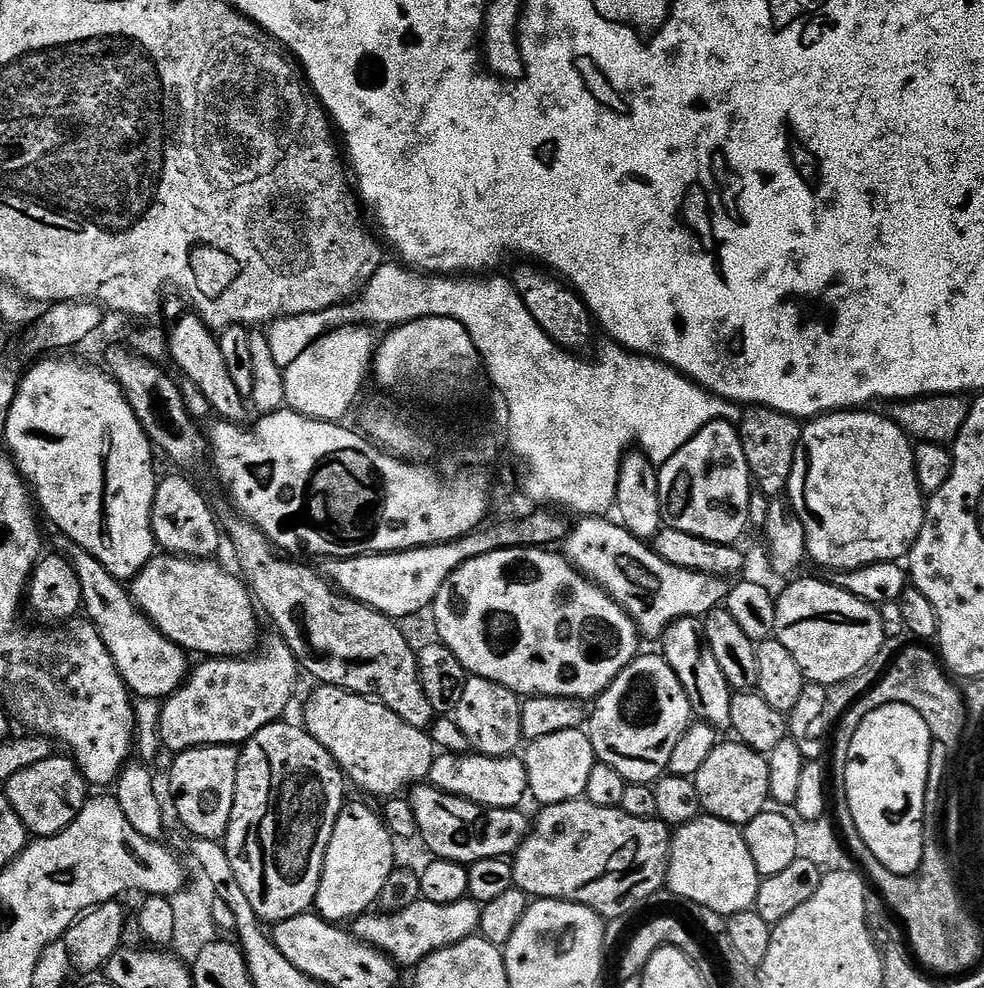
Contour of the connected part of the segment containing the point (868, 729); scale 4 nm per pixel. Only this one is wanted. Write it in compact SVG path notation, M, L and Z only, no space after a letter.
M905 704L882 706L870 714L851 735L848 761L846 762L846 798L850 814L854 814L854 826L862 834L862 842L870 846L870 854L878 858L880 865L899 876L915 876L921 868L924 850L924 813L930 795L928 775L930 754L934 743L926 718Z

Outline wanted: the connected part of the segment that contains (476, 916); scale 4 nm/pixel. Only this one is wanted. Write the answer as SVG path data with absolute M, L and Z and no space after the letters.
M471 898L442 904L418 899L412 906L397 912L377 911L377 916L365 914L351 921L350 931L363 944L383 952L404 970L415 969L430 954L446 946L454 946L466 938L477 935L480 926L481 905Z

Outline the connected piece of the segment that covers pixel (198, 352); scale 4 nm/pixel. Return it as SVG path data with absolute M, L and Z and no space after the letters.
M165 299L162 304L162 316L168 319L166 339L170 360L180 367L181 377L193 383L201 391L219 419L227 420L230 424L247 425L250 410L246 405L246 397L236 389L234 382L230 379L230 374L226 371L226 362L222 358L217 333L209 328L195 311L184 312L186 304L183 299L180 300Z

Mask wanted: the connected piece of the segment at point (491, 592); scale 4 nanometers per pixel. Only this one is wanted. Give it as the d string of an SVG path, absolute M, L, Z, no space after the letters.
M540 546L499 548L490 554L482 554L478 558L466 561L462 566L458 566L458 570L454 570L454 574L450 574L450 578L442 586L442 590L438 590L436 599L432 601L430 615L436 619L436 632L440 635L437 636L439 643L445 644L454 654L454 658L458 658L458 662L462 662L465 672L474 676L481 676L490 682L498 682L521 698L553 696L554 698L566 698L577 702L595 701L601 692L605 692L612 685L614 678L618 678L618 674L622 674L625 666L636 659L641 651L642 637L636 630L635 622L625 614L622 606L618 606L618 602L614 602L608 593L593 584L591 580L587 580L568 561L566 556L559 551L545 550Z

